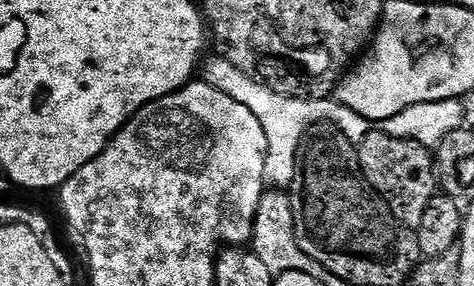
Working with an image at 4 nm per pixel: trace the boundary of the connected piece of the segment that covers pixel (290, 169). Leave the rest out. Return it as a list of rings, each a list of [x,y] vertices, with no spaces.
[[[213,57],[206,69],[203,71],[203,81],[219,93],[227,93],[227,97],[235,97],[239,105],[251,109],[259,125],[263,125],[263,133],[267,133],[267,161],[265,162],[265,182],[277,189],[289,189],[299,179],[299,148],[303,140],[310,134],[311,128],[320,119],[328,121],[337,130],[344,133],[352,143],[360,144],[361,140],[369,134],[371,123],[364,119],[359,113],[344,107],[332,98],[328,99],[292,99],[289,95],[280,95],[271,88],[255,82],[250,75],[243,73],[243,69],[235,69],[231,61],[220,57]]]

